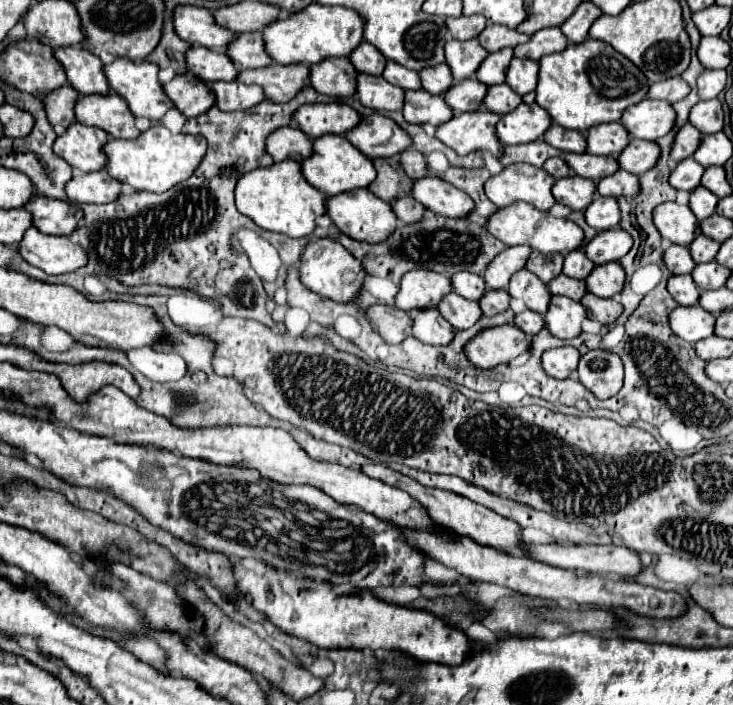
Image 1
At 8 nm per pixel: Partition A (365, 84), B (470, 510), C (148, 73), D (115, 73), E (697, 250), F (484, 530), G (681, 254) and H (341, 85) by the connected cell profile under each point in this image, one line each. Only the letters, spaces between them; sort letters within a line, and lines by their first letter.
A
B F
C D
E
G
H

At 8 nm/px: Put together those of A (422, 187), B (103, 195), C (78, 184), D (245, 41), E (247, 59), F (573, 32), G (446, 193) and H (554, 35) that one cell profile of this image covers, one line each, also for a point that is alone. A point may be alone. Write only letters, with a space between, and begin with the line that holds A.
A G
B C
D E
F
H

